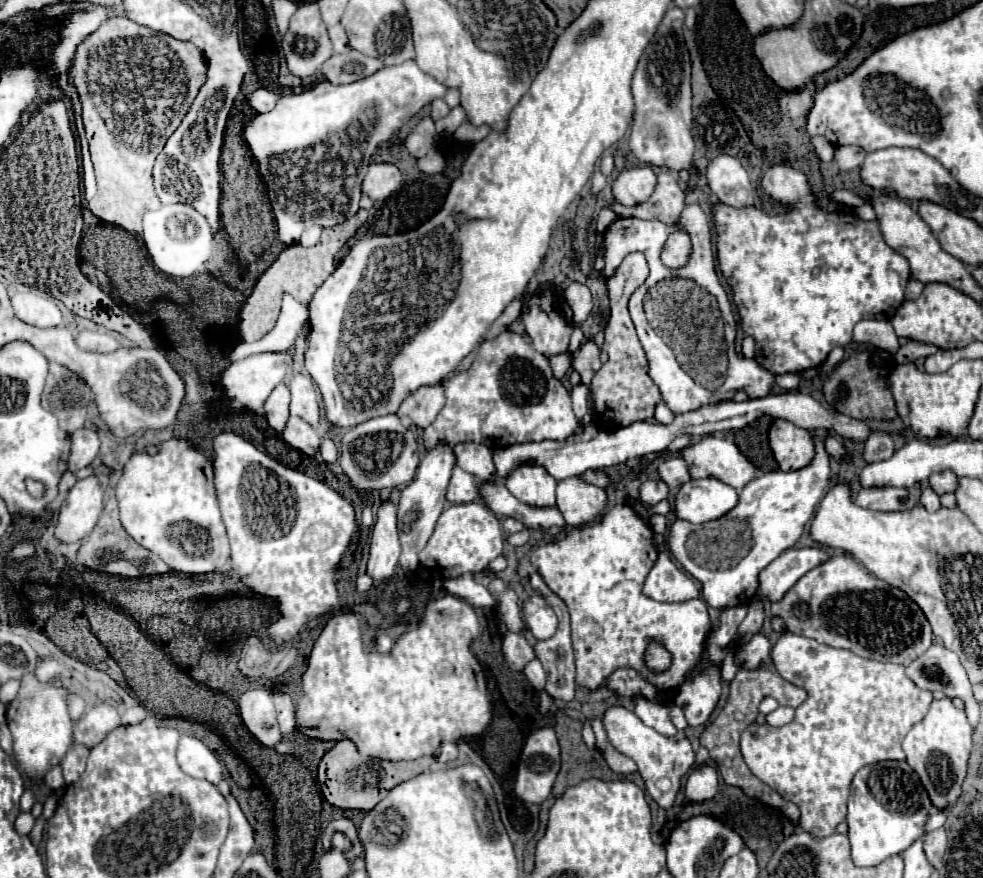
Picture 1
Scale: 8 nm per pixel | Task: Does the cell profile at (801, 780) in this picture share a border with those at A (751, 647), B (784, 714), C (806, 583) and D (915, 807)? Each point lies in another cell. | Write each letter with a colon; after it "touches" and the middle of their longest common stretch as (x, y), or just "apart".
A: touches (770, 651)
B: touches (784, 723)
C: touches (844, 649)
D: touches (858, 771)

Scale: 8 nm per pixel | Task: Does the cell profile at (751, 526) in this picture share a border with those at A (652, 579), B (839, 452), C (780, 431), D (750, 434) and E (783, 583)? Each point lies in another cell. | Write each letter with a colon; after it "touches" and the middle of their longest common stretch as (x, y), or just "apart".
A: touches (685, 571)
B: touches (824, 447)
C: touches (806, 465)
D: touches (769, 471)
E: touches (769, 564)

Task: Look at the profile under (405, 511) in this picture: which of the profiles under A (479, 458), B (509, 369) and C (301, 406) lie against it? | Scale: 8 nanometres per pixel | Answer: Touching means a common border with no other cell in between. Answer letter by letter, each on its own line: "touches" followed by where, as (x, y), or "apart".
A: touches (454, 456)
B: touches (440, 443)
C: apart

